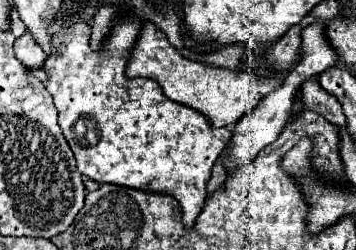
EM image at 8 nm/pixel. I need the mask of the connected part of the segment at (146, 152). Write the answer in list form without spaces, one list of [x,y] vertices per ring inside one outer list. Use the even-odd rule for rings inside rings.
[[[120,17],[116,21],[114,31],[108,35],[102,51],[94,53],[90,49],[90,25],[76,23],[74,27],[62,29],[54,35],[54,55],[46,59],[46,73],[50,81],[46,83],[48,93],[54,97],[54,107],[58,109],[58,123],[62,133],[74,151],[78,171],[98,183],[114,183],[122,187],[132,187],[148,193],[168,193],[172,195],[182,209],[184,227],[194,225],[206,201],[206,183],[212,175],[212,167],[220,153],[226,149],[232,133],[228,129],[214,129],[204,115],[198,111],[178,105],[162,95],[162,87],[158,87],[152,79],[128,79],[124,75],[130,49],[138,37],[140,21],[138,17]],[[76,123],[84,123],[84,135],[78,135]]]

